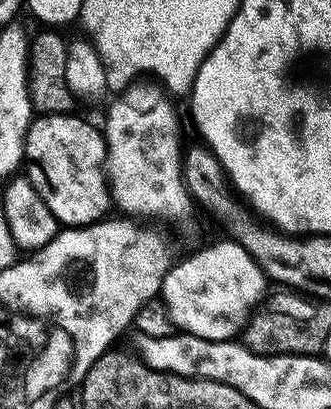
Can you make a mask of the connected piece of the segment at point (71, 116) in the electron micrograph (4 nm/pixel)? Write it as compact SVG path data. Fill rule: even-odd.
M74 112L38 114L26 137L25 177L40 192L40 200L52 208L52 216L66 228L91 226L93 222L101 222L112 210L103 131L76 115Z

